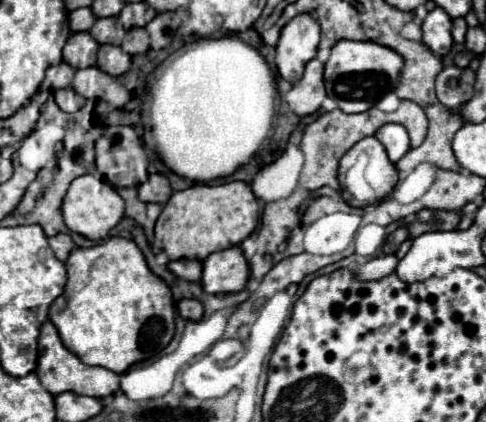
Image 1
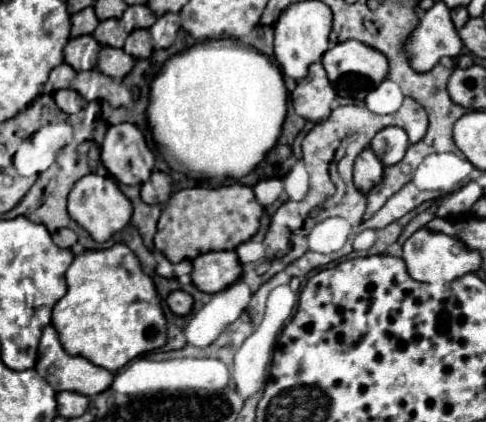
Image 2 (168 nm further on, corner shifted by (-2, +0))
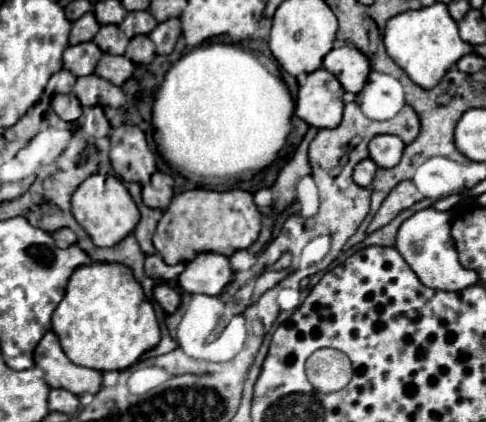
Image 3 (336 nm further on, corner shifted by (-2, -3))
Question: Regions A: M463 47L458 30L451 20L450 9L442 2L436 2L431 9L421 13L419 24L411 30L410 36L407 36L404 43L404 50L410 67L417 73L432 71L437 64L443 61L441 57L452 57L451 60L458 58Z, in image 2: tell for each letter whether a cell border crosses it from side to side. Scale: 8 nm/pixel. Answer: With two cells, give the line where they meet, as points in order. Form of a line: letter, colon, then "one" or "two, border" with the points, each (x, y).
A: one

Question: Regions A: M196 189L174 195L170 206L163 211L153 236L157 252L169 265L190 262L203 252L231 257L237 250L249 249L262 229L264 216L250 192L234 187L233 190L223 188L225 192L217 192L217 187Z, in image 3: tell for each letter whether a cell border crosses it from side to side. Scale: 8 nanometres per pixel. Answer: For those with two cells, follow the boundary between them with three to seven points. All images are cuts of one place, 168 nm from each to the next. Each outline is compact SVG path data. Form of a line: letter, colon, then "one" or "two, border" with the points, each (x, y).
A: one

